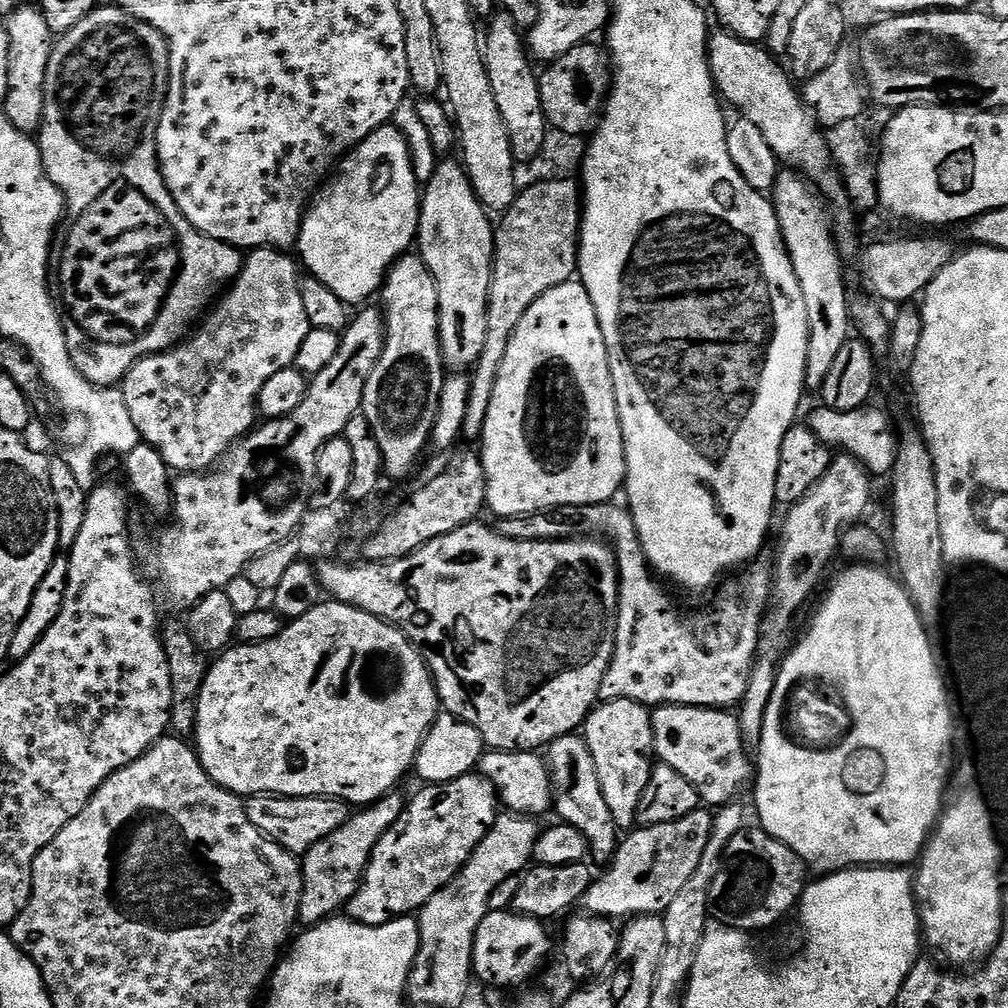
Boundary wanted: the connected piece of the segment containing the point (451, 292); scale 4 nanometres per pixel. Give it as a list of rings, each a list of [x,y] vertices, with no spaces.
[[[441,159],[436,164],[434,174],[427,177],[423,185],[418,255],[430,270],[438,290],[438,334],[444,363],[452,370],[468,370],[482,354],[482,346],[486,346],[486,310],[490,294],[492,259],[496,253],[496,233],[493,217],[472,189],[470,178],[464,173],[463,163],[459,159],[452,159]]]

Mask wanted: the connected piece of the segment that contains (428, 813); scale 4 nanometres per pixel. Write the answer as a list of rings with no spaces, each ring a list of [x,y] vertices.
[[[469,774],[445,784],[425,783],[423,787],[413,800],[409,799],[405,803],[394,826],[390,826],[390,830],[386,830],[386,834],[382,834],[374,846],[358,890],[346,905],[347,919],[353,920],[355,924],[377,928],[397,920],[399,916],[419,913],[420,908],[426,906],[434,894],[438,894],[438,890],[442,890],[456,877],[460,867],[471,858],[472,851],[480,845],[489,828],[496,824],[498,797],[495,788],[483,776]]]

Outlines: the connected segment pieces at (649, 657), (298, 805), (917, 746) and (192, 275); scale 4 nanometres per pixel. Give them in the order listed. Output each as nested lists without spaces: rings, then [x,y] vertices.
[[[571,504],[547,512],[532,512],[529,516],[505,516],[498,530],[511,540],[570,540],[573,538],[599,538],[607,542],[616,558],[616,571],[620,577],[620,593],[616,603],[616,641],[612,661],[602,678],[599,699],[633,700],[647,704],[649,709],[677,704],[679,708],[718,708],[732,710],[746,694],[748,679],[760,646],[760,624],[768,610],[772,595],[772,569],[766,563],[752,562],[735,573],[736,580],[728,578],[715,589],[712,605],[701,616],[679,612],[665,585],[648,566],[648,559],[640,546],[631,512],[627,507],[606,504]]]
[[[267,794],[249,797],[245,801],[247,817],[260,832],[283,846],[285,851],[303,854],[311,850],[322,838],[334,834],[348,821],[350,808],[345,801],[326,796],[274,797]]]
[[[859,562],[848,567],[852,568],[842,569],[821,598],[804,637],[796,645],[793,643],[781,660],[773,701],[798,699],[794,710],[806,710],[806,716],[794,716],[796,726],[806,728],[804,732],[808,734],[804,736],[818,740],[821,746],[827,745],[834,734],[844,732],[845,713],[835,712],[826,698],[784,696],[788,688],[819,680],[821,685],[840,691],[846,712],[856,712],[856,732],[848,732],[848,744],[844,744],[840,752],[828,748],[828,756],[812,756],[812,752],[792,748],[792,744],[780,736],[784,720],[773,715],[762,722],[760,764],[758,760],[754,768],[759,827],[794,850],[809,869],[817,868],[820,874],[853,866],[911,865],[911,860],[913,863],[924,851],[950,788],[948,754],[952,750],[952,708],[948,705],[944,676],[928,641],[929,629],[920,621],[914,602],[895,575],[887,576],[883,567]]]
[[[98,6],[86,18],[82,18],[82,22],[78,22],[78,26],[74,26],[74,30],[63,33],[52,45],[52,57],[50,58],[50,66],[46,70],[46,106],[44,107],[44,120],[40,124],[38,133],[38,143],[40,146],[41,160],[44,163],[45,173],[50,182],[54,184],[64,196],[63,221],[59,225],[58,231],[55,234],[55,239],[52,241],[51,259],[48,266],[48,274],[50,277],[50,289],[52,299],[58,305],[59,311],[62,313],[63,324],[65,330],[66,346],[69,347],[70,358],[74,362],[77,370],[83,374],[92,384],[98,388],[111,388],[119,385],[123,381],[126,373],[137,364],[142,358],[153,356],[159,352],[167,352],[169,348],[176,347],[189,335],[190,329],[205,315],[206,309],[231,285],[236,279],[236,275],[240,272],[241,266],[244,264],[244,256],[241,249],[233,248],[232,245],[210,238],[206,234],[202,234],[194,227],[187,218],[182,214],[182,210],[178,206],[178,202],[174,202],[172,191],[164,185],[164,175],[160,172],[160,159],[156,153],[156,135],[158,134],[158,122],[162,118],[162,110],[166,106],[166,98],[168,97],[168,87],[170,86],[170,50],[168,49],[167,38],[159,32],[154,26],[150,26],[146,22],[142,22],[138,18],[134,18],[130,13],[119,6],[113,8],[104,8]]]

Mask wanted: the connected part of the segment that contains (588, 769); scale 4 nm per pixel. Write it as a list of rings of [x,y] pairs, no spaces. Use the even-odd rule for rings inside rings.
[[[569,734],[547,745],[546,763],[548,781],[552,783],[554,812],[565,824],[574,826],[586,838],[591,859],[596,859],[600,866],[607,865],[616,852],[618,829],[615,818],[602,798],[602,786],[598,782],[598,770],[594,770],[594,758],[586,746],[583,735]]]

